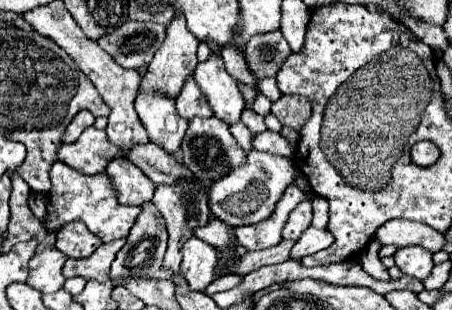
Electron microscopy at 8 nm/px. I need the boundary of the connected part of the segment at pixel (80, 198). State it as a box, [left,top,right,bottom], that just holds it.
[43,162,141,242]

